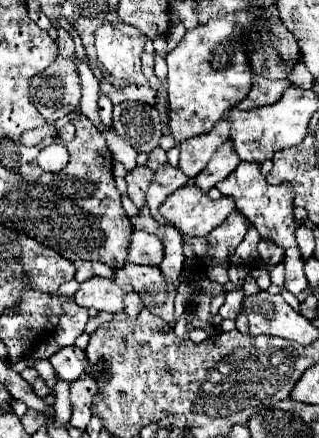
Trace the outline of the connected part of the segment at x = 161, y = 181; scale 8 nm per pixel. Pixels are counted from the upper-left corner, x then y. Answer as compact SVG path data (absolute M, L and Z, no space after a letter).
M166 163L166 165L156 169L152 183L148 187L148 195L146 195L150 213L154 219L158 217L158 207L164 203L164 199L170 193L174 193L178 187L184 187L186 183L188 183L188 177L178 167L172 167Z

